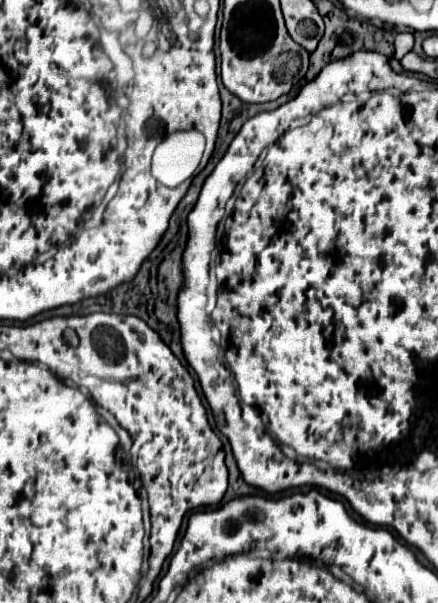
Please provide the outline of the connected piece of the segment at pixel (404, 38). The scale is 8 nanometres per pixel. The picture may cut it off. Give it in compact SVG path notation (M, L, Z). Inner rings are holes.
M398 33L396 41L394 41L394 47L396 47L394 57L400 61L406 53L412 51L412 47L414 47L414 35L412 33Z

